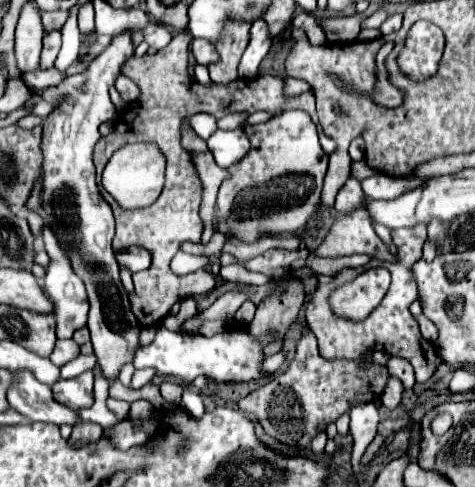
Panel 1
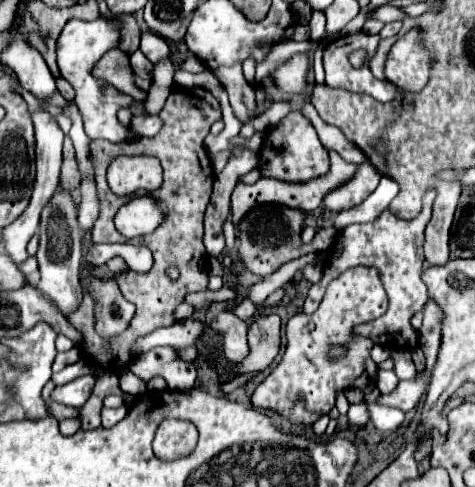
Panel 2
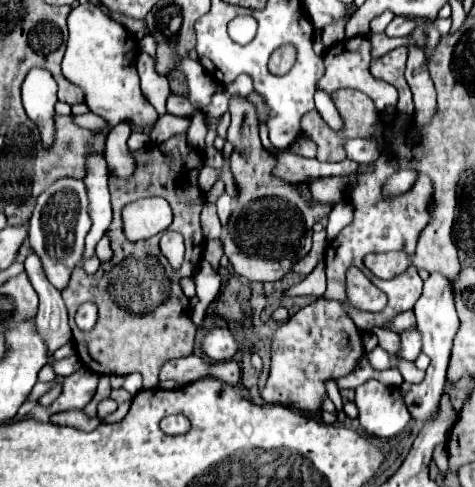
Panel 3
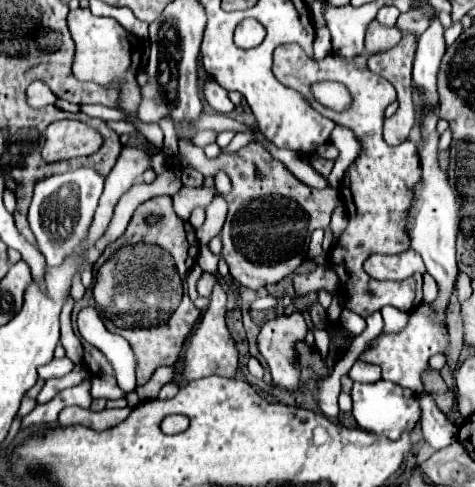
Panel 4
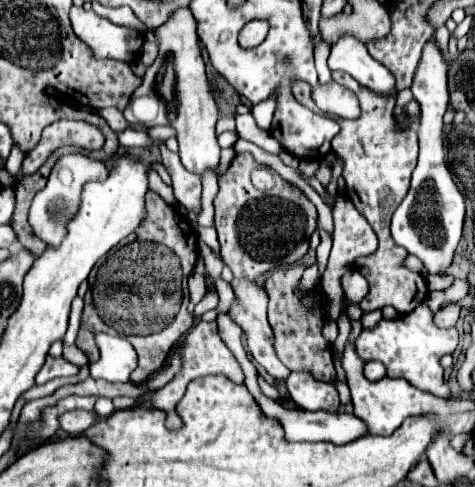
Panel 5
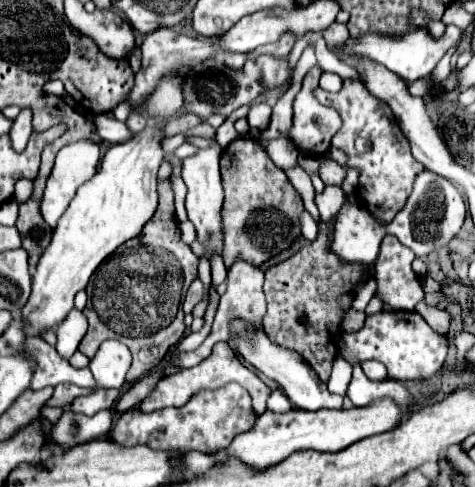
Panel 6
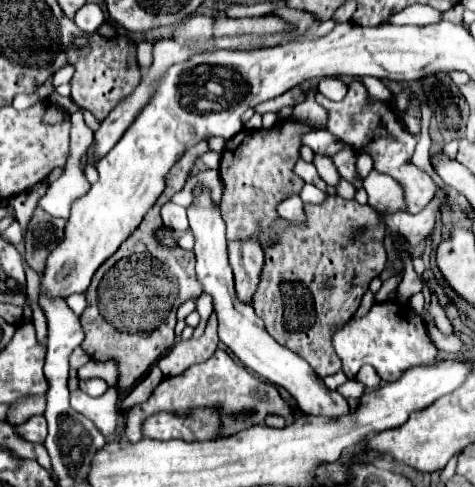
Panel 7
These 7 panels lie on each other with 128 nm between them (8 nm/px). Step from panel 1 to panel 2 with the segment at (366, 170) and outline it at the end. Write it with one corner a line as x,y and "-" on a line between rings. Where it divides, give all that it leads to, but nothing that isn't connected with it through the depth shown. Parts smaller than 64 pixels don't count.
336,152
330,154
330,170
328,174
324,176
318,176
314,180
308,180
308,182
282,182
282,180
276,180
276,178
260,178
256,184
244,184
244,182
238,182
234,192
232,192
232,202
230,202
230,208
232,208
232,220
234,224
238,224
244,214
248,212
248,208
256,206
256,204
262,204
262,202
270,202
270,204
286,204
288,208
300,208
304,212
314,212
320,208
322,204
322,198
330,192
330,188
334,190
336,184
344,184
348,182
348,178
352,178
356,172
356,166
344,162

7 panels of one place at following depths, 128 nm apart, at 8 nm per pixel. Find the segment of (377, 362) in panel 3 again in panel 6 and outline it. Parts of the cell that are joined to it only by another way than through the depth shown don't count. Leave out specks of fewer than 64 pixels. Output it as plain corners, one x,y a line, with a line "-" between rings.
382,310
370,314
358,332
342,334
340,354
354,366
366,360
382,362
392,380
422,380
422,376
434,376
444,364
448,352
448,338
434,332
418,312

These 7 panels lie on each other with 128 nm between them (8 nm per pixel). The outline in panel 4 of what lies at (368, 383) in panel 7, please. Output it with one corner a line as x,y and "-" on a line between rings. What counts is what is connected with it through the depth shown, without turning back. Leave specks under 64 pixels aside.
356,360
356,364
350,370
350,378
356,382
374,383
380,380
380,368
376,368
376,364

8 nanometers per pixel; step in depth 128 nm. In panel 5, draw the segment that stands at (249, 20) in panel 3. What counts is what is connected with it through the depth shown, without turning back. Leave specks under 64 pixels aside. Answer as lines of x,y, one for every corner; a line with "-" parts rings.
254,20
244,24
244,28
240,30
240,46
242,48
252,48
258,46
260,42
264,42
268,34
268,22
266,20

